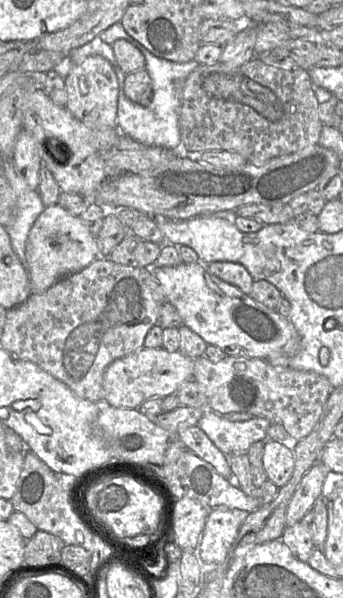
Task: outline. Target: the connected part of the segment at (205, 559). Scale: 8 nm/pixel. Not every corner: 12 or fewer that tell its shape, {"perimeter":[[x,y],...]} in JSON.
{"perimeter":[[210,510],[197,547],[204,575],[226,560],[248,514]]}

